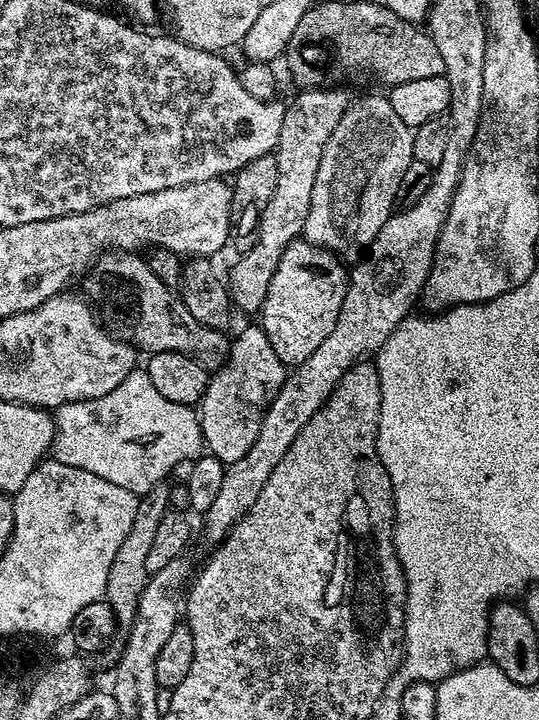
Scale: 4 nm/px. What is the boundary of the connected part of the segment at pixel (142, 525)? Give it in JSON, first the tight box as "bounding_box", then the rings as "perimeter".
{"bounding_box":[104,482,172,630],"perimeter":[[[164,482],[154,485],[150,491],[143,493],[138,499],[134,522],[130,522],[130,534],[122,538],[122,546],[118,546],[118,554],[114,554],[104,594],[108,605],[114,610],[117,625],[121,629],[127,630],[132,627],[132,619],[136,616],[136,604],[140,600],[140,591],[144,589],[146,577],[149,575],[146,570],[146,554],[150,554],[150,546],[154,546],[154,534],[158,531],[158,522],[162,522],[164,513],[169,511],[171,500],[172,489]]]}

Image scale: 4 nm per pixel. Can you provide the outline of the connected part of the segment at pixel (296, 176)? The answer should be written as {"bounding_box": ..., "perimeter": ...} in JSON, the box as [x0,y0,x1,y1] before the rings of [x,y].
{"bounding_box":[226,87,350,314],"perimeter":[[[309,87],[304,90],[308,92],[298,93],[292,104],[290,102],[286,107],[281,137],[274,151],[278,162],[278,186],[274,194],[270,194],[266,210],[262,210],[254,246],[241,255],[244,257],[233,266],[228,278],[226,276],[231,303],[244,312],[256,314],[263,308],[270,278],[274,278],[274,270],[278,270],[278,258],[282,258],[286,246],[304,231],[304,223],[310,214],[310,194],[314,194],[314,178],[318,178],[318,166],[322,162],[322,150],[326,150],[334,126],[338,126],[350,103],[350,96],[342,89],[328,87]]]}

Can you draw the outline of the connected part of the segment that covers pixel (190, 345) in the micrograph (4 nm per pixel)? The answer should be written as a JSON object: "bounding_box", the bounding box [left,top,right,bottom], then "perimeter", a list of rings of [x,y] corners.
{"bounding_box":[82,251,229,370],"perimeter":[[[113,251],[111,254],[104,254],[99,257],[91,265],[82,276],[82,283],[84,282],[84,292],[83,295],[87,297],[89,301],[94,305],[95,311],[98,313],[99,319],[103,321],[106,325],[108,332],[112,336],[119,338],[123,341],[127,341],[129,344],[135,346],[137,349],[142,350],[145,348],[145,353],[151,354],[153,352],[177,352],[178,354],[187,354],[190,358],[194,358],[194,362],[198,362],[204,368],[209,370],[215,370],[223,366],[225,360],[228,357],[228,348],[229,348],[229,337],[225,335],[223,331],[218,329],[211,329],[210,326],[203,325],[202,322],[198,322],[196,318],[190,314],[189,310],[186,310],[186,306],[183,305],[183,302],[180,300],[179,295],[171,287],[168,287],[163,284],[162,279],[158,278],[156,274],[149,271],[149,261],[147,259],[140,257],[142,255],[137,254],[135,251]]]}

